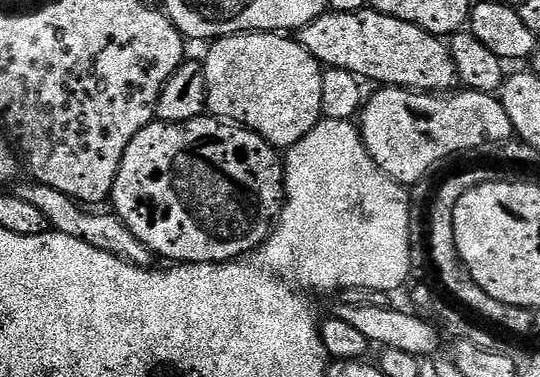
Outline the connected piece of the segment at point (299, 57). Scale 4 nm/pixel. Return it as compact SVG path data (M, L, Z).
M244 33L241 35L224 35L222 39L216 39L210 44L207 51L207 59L202 60L205 81L207 82L207 111L214 118L220 121L226 121L232 125L238 125L247 128L247 130L257 133L266 143L271 144L276 149L286 149L292 147L305 133L309 133L323 119L323 110L321 109L321 77L324 68L305 48L294 38L288 37L283 33Z

